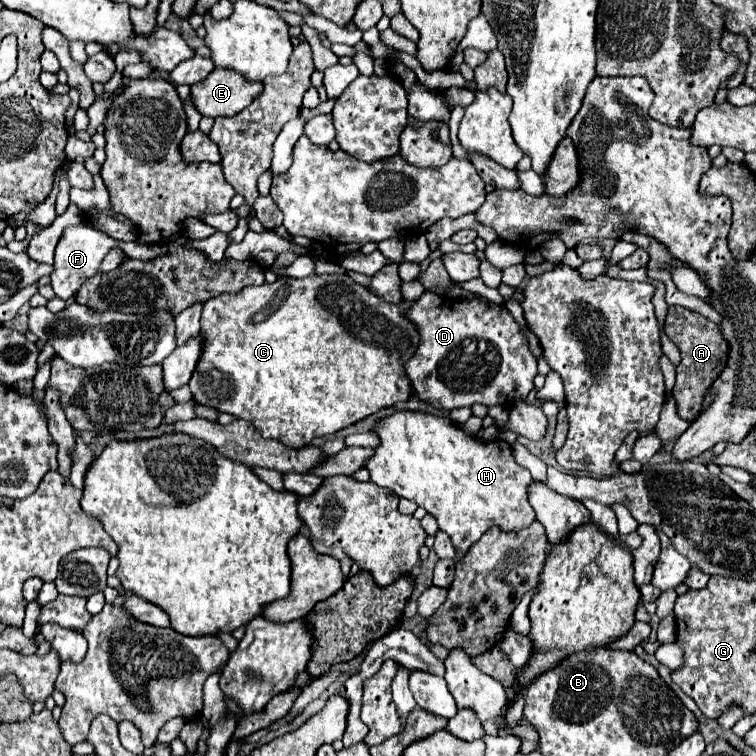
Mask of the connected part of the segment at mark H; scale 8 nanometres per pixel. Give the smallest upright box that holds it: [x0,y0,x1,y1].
[365,410,535,554]

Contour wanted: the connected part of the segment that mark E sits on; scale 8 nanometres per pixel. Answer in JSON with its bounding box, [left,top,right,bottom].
[191,68,263,118]

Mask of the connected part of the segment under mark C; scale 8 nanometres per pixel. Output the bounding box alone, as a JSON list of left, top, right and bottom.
[189,274,419,448]

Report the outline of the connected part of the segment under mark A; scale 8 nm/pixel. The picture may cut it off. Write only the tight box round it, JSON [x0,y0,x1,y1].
[665,306,731,420]

